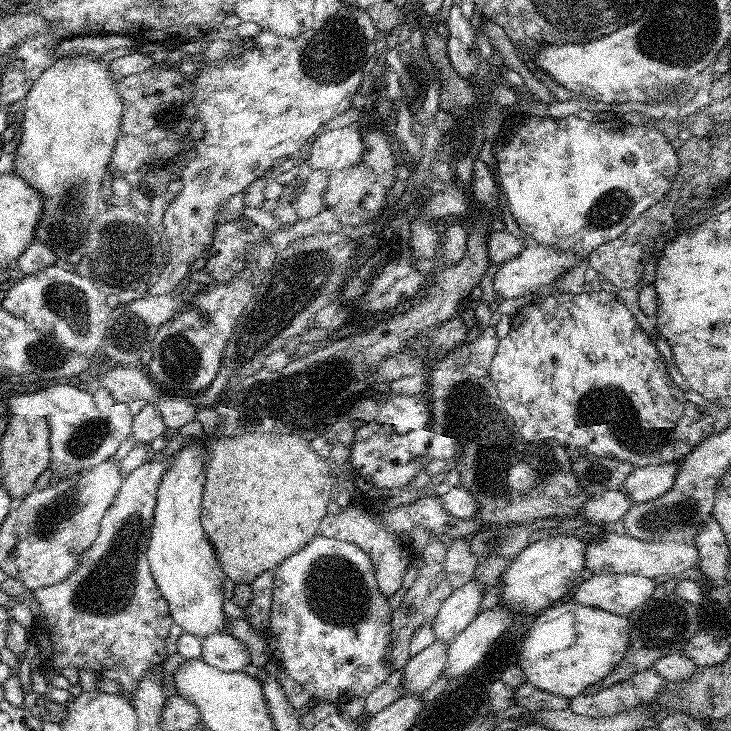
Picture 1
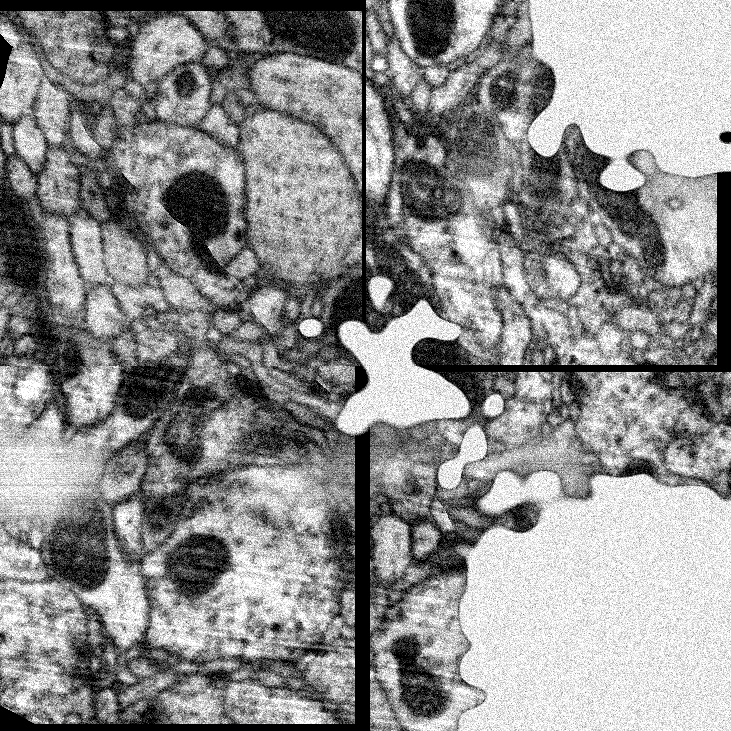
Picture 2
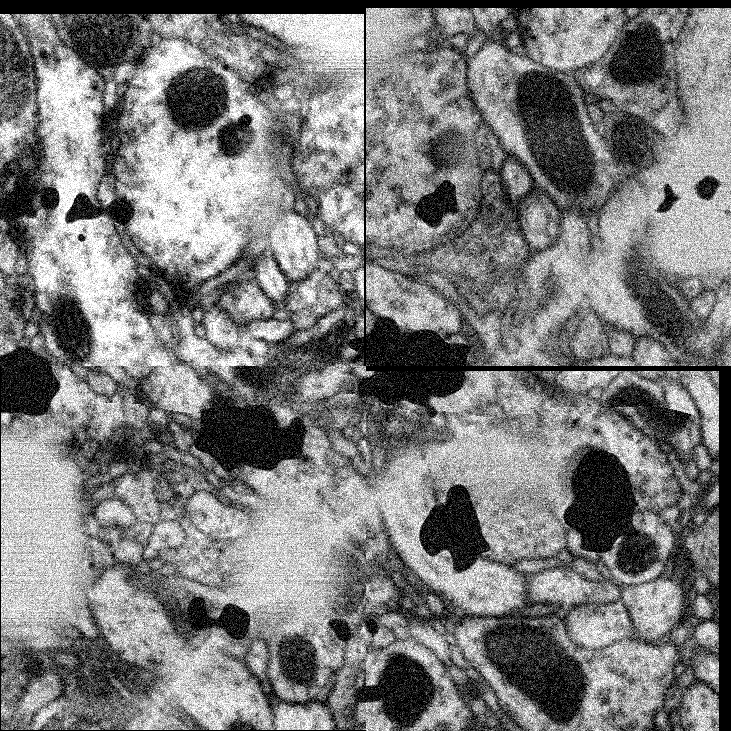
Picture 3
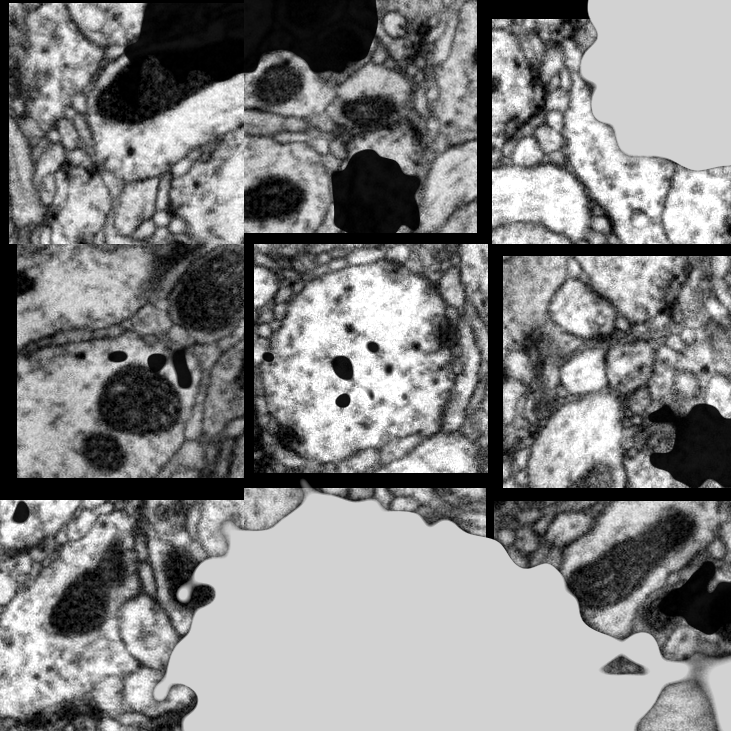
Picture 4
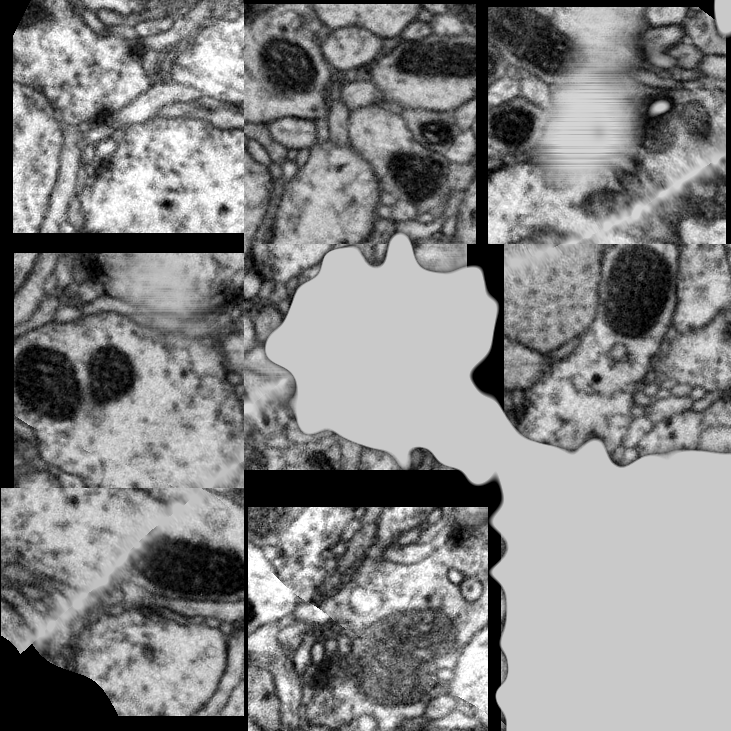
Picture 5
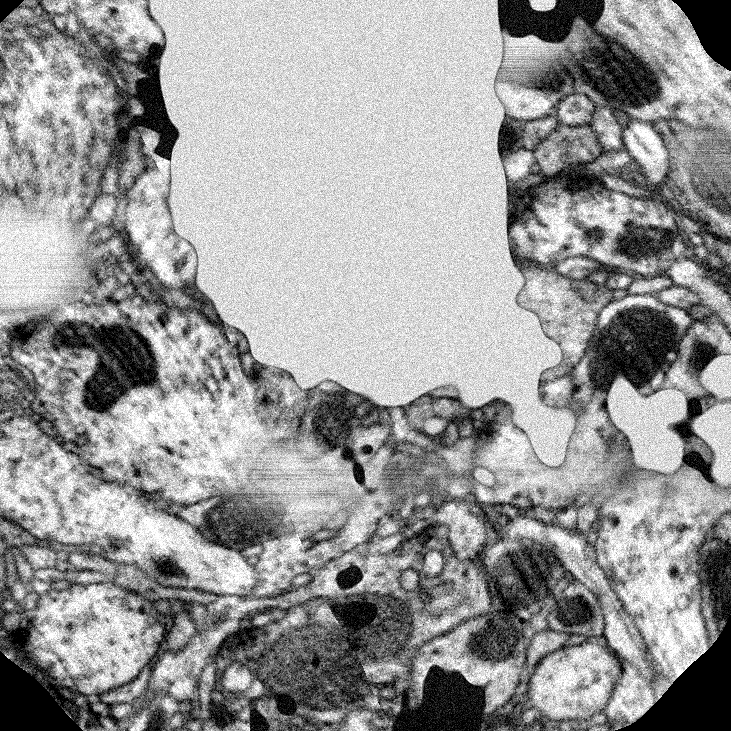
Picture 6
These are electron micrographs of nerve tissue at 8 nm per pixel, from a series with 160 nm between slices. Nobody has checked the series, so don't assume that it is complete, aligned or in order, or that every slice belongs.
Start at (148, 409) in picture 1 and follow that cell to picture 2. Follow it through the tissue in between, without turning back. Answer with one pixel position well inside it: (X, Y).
(405, 76)

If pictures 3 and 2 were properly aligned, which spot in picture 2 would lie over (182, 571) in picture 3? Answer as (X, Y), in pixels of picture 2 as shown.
(598, 230)

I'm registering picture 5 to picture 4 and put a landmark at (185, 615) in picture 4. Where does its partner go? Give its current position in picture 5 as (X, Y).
(664, 261)

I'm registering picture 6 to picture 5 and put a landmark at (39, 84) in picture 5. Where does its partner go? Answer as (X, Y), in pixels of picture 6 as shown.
(97, 11)

